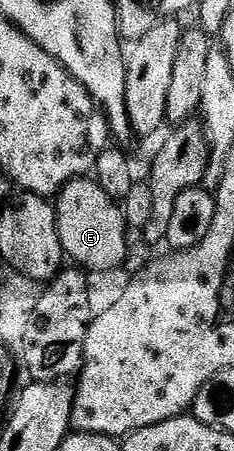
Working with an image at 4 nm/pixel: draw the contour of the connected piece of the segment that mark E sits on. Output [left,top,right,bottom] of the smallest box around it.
[54,178,130,271]

